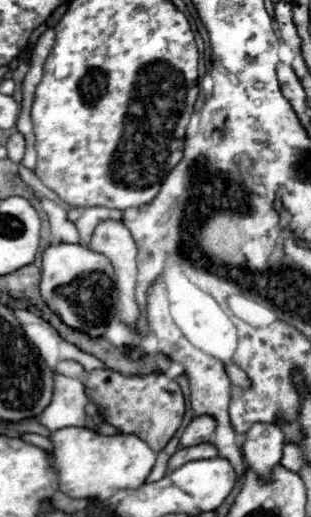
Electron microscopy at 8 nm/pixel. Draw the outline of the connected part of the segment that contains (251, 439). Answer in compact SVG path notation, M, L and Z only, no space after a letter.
M255 423L245 433L245 441L241 445L243 461L257 473L259 481L267 481L271 471L279 465L283 457L283 445L283 431L271 423Z

